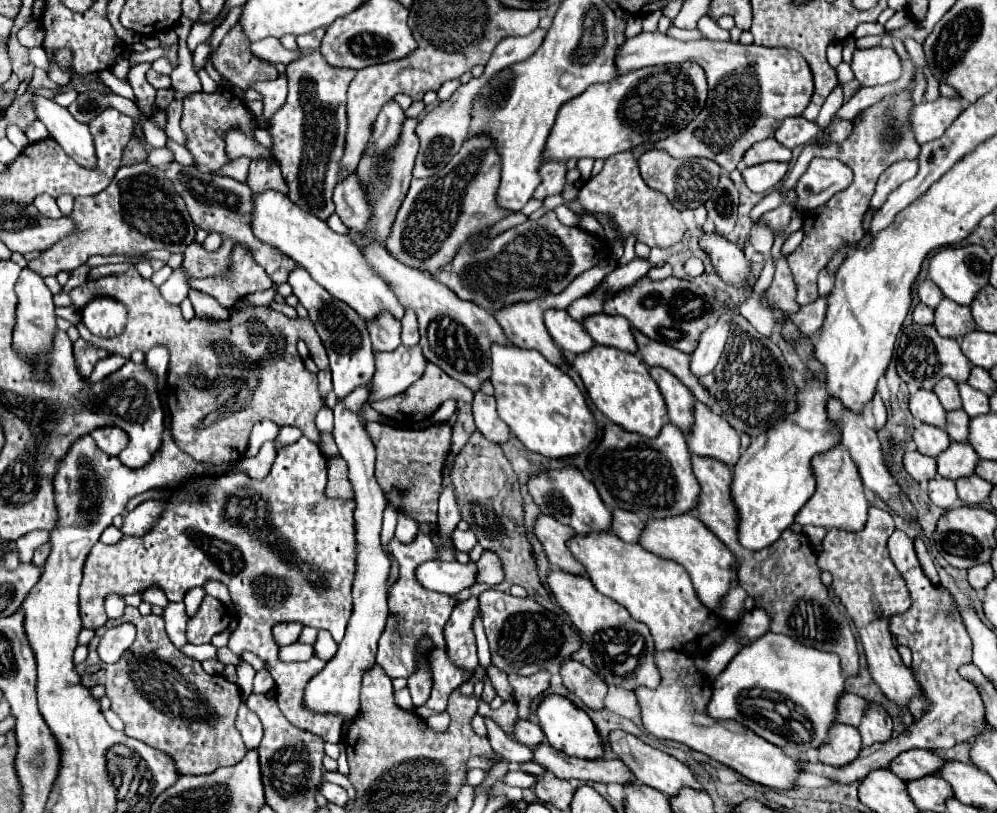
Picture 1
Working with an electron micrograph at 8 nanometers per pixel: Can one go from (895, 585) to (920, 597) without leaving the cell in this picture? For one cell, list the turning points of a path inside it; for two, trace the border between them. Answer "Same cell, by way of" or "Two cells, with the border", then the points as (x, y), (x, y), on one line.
Two cells, with the border (888, 626), (890, 617), (903, 613), (910, 608), (911, 597), (905, 580), (903, 580), (899, 571), (895, 568), (889, 556), (887, 547)

